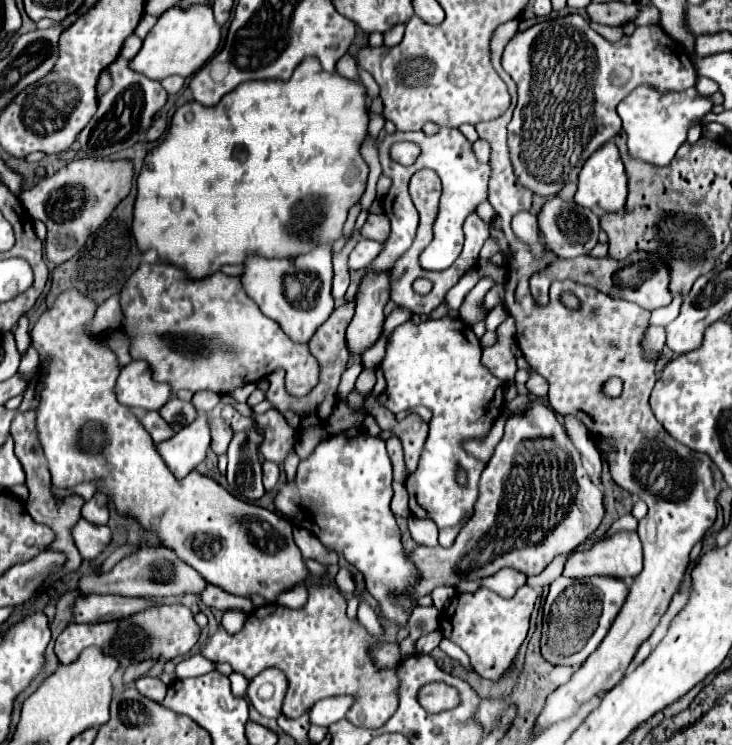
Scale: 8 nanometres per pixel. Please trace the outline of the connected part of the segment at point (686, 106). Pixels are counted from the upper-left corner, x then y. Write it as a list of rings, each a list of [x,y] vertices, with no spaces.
[[[649,84],[637,86],[629,92],[617,106],[623,120],[623,130],[627,132],[629,156],[643,160],[653,166],[669,166],[679,146],[687,140],[687,132],[693,126],[701,126],[703,118],[713,110],[713,102],[699,94],[695,86],[679,92],[659,92]]]

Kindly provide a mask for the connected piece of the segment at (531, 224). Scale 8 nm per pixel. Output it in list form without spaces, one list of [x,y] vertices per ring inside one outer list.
[[[517,214],[513,218],[513,232],[531,246],[531,252],[535,256],[541,256],[543,246],[539,244],[539,236],[537,236],[537,216],[535,214]]]

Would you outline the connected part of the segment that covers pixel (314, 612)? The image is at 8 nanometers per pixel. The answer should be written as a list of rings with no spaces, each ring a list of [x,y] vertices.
[[[309,584],[309,600],[303,608],[291,610],[279,604],[265,604],[255,608],[237,634],[227,634],[223,626],[207,638],[201,646],[201,656],[211,662],[227,662],[247,678],[257,676],[265,668],[279,668],[287,674],[287,694],[283,700],[283,714],[299,718],[321,698],[353,696],[355,704],[347,712],[347,720],[361,728],[381,728],[397,710],[399,702],[399,676],[397,666],[379,668],[371,656],[371,646],[377,642],[397,642],[399,624],[389,622],[379,614],[385,624],[383,636],[373,636],[359,620],[347,616],[347,600],[331,584]]]

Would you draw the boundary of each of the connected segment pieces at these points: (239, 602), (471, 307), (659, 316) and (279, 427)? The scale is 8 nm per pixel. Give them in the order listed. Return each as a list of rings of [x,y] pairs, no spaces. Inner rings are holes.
[[[207,584],[205,590],[201,592],[201,600],[211,606],[211,608],[219,608],[219,610],[243,610],[245,614],[249,614],[253,610],[253,604],[249,598],[245,596],[233,596],[225,590],[221,590],[219,586]]]
[[[481,278],[479,284],[469,292],[469,298],[465,298],[465,304],[459,310],[461,320],[465,320],[467,324],[475,324],[477,320],[485,318],[485,312],[481,312],[481,300],[485,296],[485,292],[489,292],[489,288],[493,288],[497,282],[493,282],[491,278]]]
[[[677,295],[673,298],[673,302],[671,302],[669,306],[659,308],[659,310],[653,310],[653,312],[651,312],[651,324],[653,324],[653,326],[667,326],[667,324],[677,316],[681,302],[683,302],[683,297]]]
[[[222,396],[224,404],[233,406],[241,415],[251,415],[251,418],[261,424],[263,430],[263,444],[261,444],[261,454],[265,460],[273,460],[275,464],[283,464],[285,458],[294,448],[296,431],[285,422],[285,418],[277,410],[269,410],[265,414],[257,414],[247,404],[235,402],[229,396]]]

